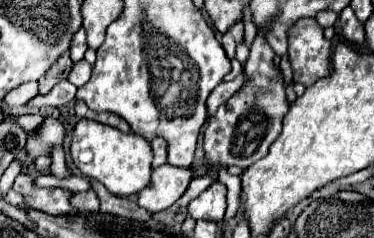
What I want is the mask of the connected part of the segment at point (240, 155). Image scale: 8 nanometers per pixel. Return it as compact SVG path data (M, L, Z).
M260 26L252 46L250 46L250 56L244 64L244 72L248 74L248 82L244 90L234 94L226 104L222 104L216 114L208 118L208 128L204 132L204 152L206 152L206 162L212 166L220 164L236 164L242 170L258 162L268 154L270 144L282 130L282 118L288 112L288 102L286 102L286 92L282 84L280 70L272 62L274 50L266 42L264 28Z

